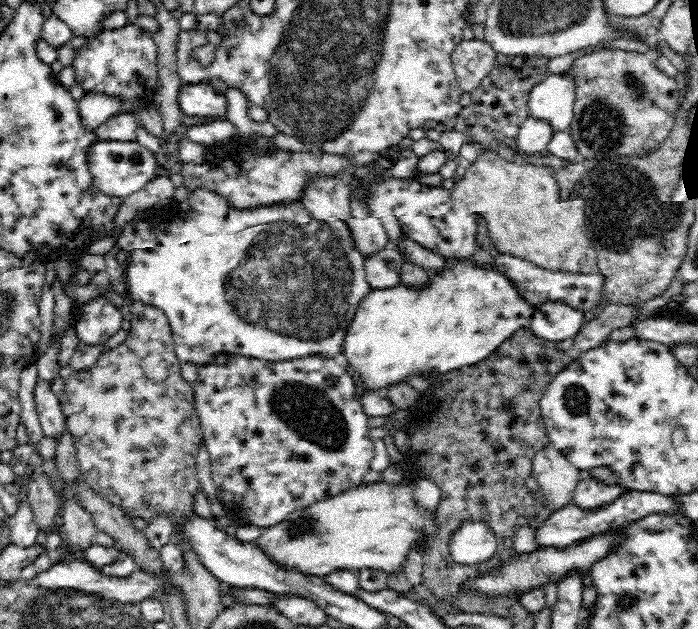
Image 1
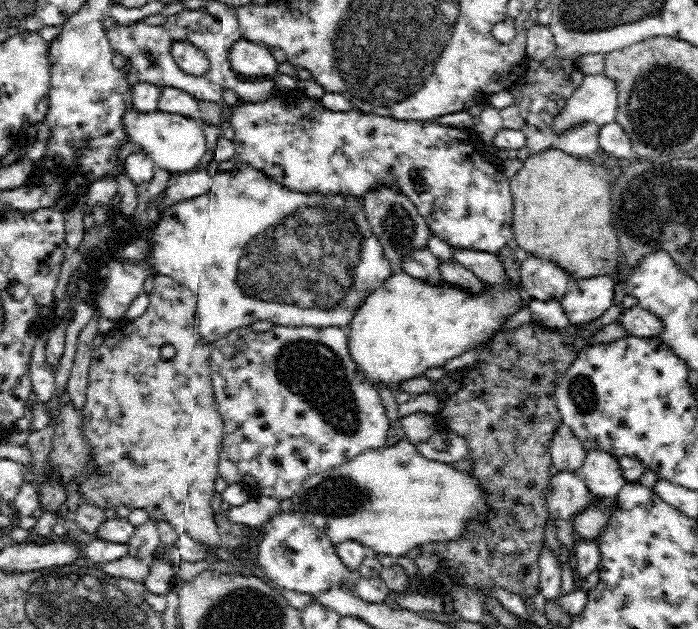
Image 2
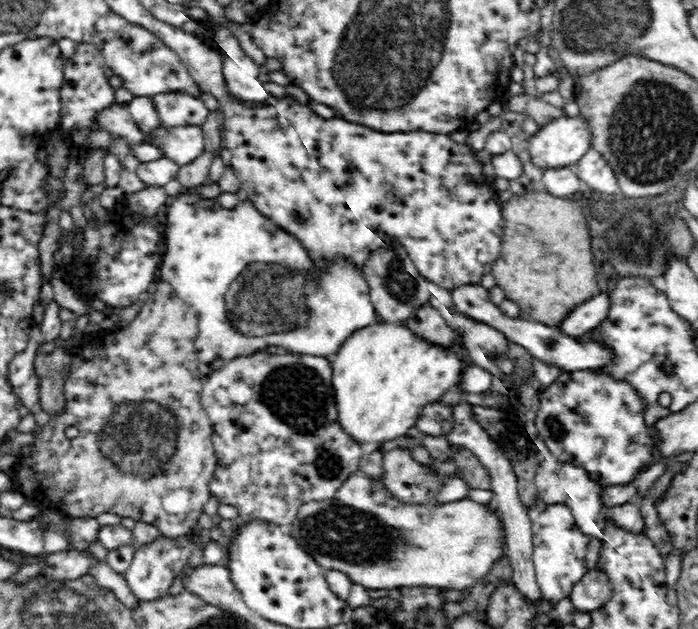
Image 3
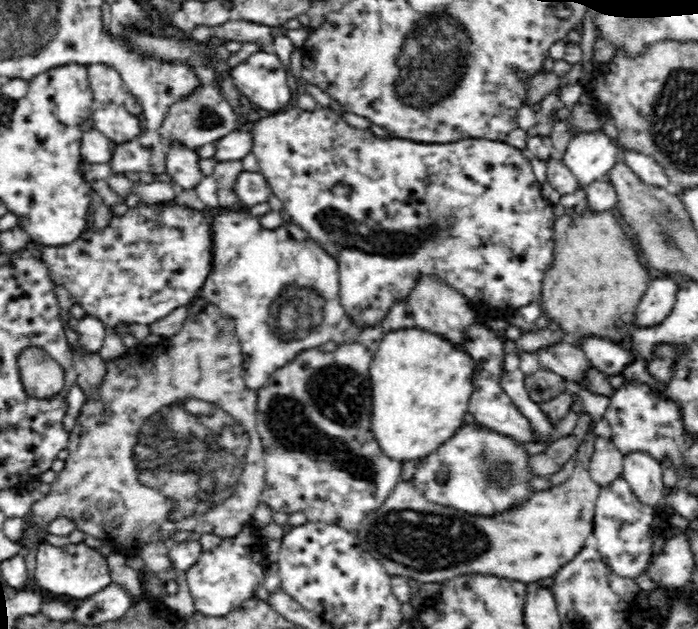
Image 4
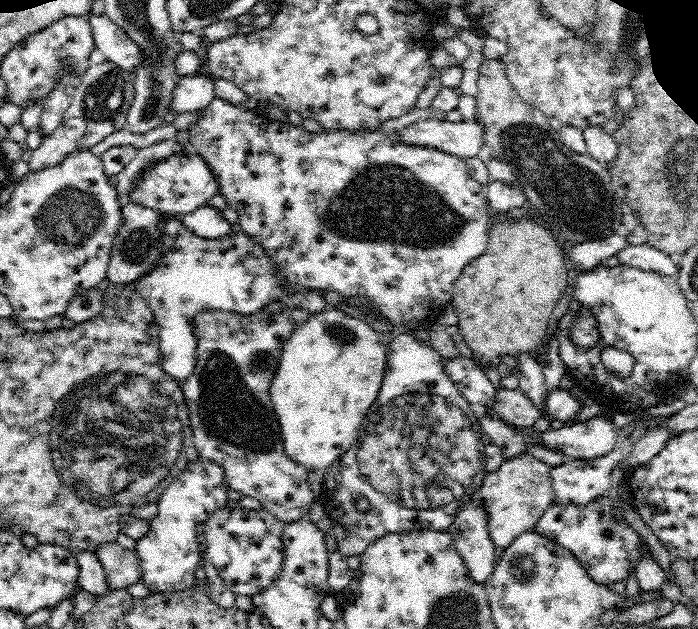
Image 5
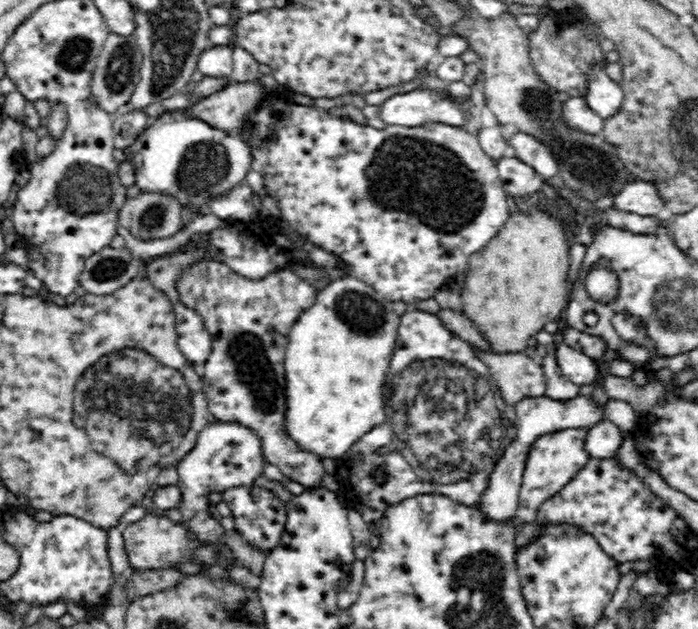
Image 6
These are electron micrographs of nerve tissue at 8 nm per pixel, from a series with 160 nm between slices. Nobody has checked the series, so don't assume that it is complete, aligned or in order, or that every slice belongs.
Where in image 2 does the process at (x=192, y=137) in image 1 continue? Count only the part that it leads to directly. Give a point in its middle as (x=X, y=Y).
(x=148, y=48)

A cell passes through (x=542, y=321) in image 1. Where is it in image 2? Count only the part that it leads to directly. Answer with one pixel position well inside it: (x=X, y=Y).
(x=588, y=300)

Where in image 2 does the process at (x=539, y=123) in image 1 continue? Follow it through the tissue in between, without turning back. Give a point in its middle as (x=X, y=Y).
(x=582, y=141)

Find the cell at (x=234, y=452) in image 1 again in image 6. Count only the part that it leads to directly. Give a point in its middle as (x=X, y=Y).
(x=249, y=320)

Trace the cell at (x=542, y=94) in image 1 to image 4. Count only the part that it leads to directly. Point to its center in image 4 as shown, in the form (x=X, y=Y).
(x=591, y=156)

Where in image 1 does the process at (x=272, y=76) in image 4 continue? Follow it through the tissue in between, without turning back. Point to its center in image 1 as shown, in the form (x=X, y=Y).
(x=203, y=101)

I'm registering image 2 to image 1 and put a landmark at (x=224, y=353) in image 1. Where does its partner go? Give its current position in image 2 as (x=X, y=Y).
(x=244, y=323)

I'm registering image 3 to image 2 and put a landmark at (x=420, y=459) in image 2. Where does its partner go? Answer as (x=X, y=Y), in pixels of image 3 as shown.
(x=406, y=500)

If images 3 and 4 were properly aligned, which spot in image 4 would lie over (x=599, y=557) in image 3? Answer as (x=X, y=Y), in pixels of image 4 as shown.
(x=658, y=543)

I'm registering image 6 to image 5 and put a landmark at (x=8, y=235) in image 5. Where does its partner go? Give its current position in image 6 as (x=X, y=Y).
(x=25, y=213)

